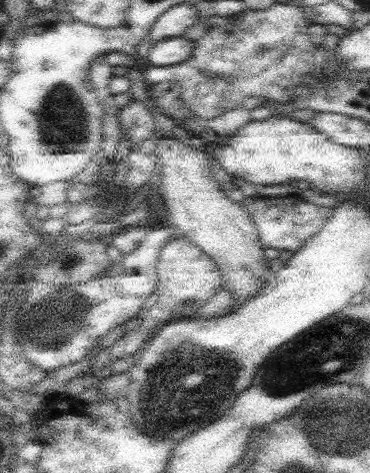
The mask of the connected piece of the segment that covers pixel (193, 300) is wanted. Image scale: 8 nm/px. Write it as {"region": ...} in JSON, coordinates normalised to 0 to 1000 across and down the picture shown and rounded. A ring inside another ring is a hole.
{"region":[[[476,497],[446,516],[432,533],[424,571],[424,638],[397,658],[381,691],[368,693],[368,700],[343,700],[295,738],[300,765],[349,751],[370,753],[414,706],[451,683],[500,674],[500,668],[505,674],[511,668],[538,670],[543,649],[608,605],[586,556],[495,497]]]}

